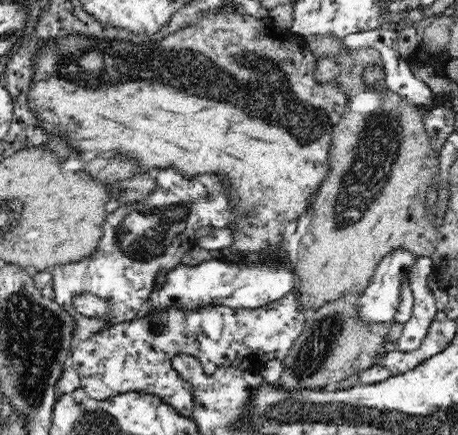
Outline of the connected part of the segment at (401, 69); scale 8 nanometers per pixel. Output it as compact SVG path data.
M387 26L387 30L381 30L383 44L380 53L381 62L385 62L384 73L387 89L405 97L409 102L419 105L433 105L434 95L431 89L412 73L407 60L399 56L397 45L398 28Z

